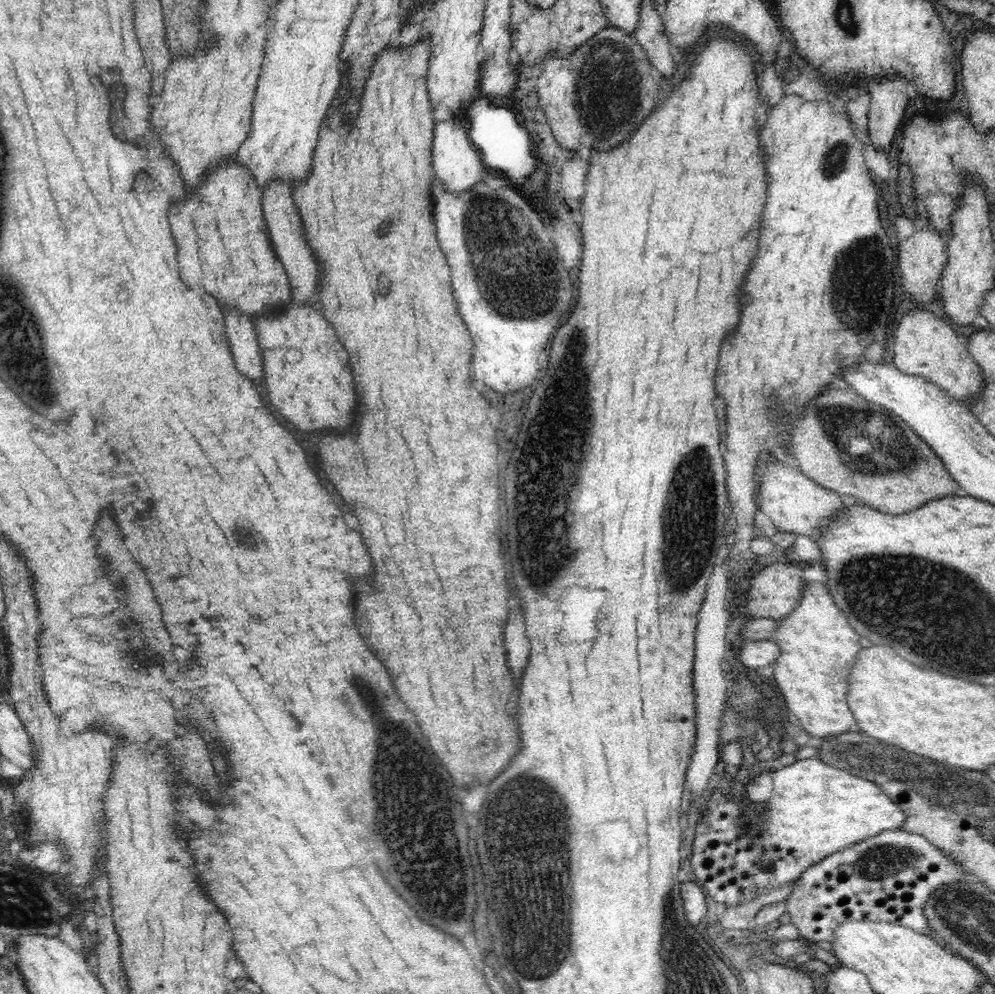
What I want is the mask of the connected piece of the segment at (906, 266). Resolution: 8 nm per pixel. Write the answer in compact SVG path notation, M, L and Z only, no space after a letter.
M919 209L918 212L919 215L912 218L914 220L912 222L914 225L913 235L899 244L896 264L900 269L901 283L906 294L910 298L914 298L916 302L932 304L940 298L938 296L939 280L944 266L947 264L947 241L931 226L925 209Z

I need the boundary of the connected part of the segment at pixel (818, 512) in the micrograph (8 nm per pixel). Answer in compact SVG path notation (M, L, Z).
M764 453L760 457L756 477L758 477L757 506L769 516L776 530L782 533L818 536L822 532L822 528L830 522L831 516L840 509L845 509L848 506L848 501L852 500L848 496L838 495L836 492L822 488L798 469L775 461L770 453Z

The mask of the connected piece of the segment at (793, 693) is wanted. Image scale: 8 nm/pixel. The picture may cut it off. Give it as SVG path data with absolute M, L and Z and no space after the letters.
M811 581L806 583L801 591L800 604L784 618L777 620L778 624L771 640L780 648L780 656L771 664L770 680L782 692L791 717L798 722L802 730L808 732L812 737L834 738L838 734L844 734L843 732L852 731L848 728L857 724L853 712L846 702L846 693L849 670L857 659L862 644L860 644L860 636L846 622L844 612L836 606L834 597L830 595L826 586Z

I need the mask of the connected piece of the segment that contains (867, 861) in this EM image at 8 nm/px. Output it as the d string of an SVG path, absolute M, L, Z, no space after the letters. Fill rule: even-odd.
M902 829L889 830L810 867L799 876L797 886L783 903L802 939L832 942L836 927L846 921L897 924L929 936L927 916L922 910L927 898L947 884L963 883L968 876L971 875L923 836Z

